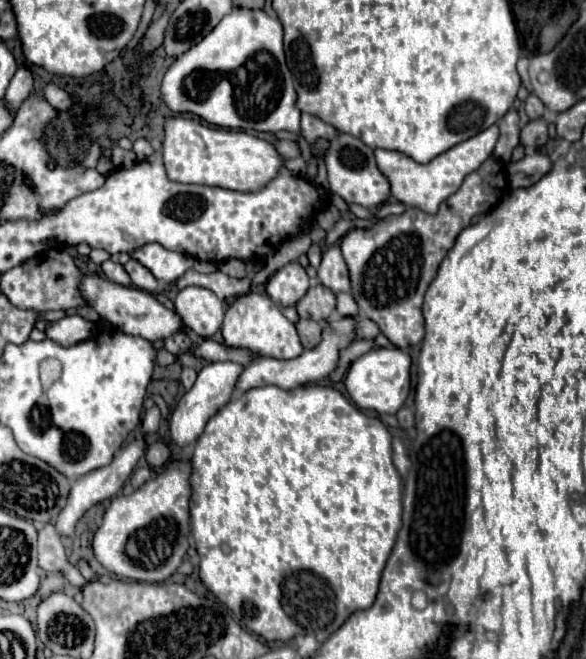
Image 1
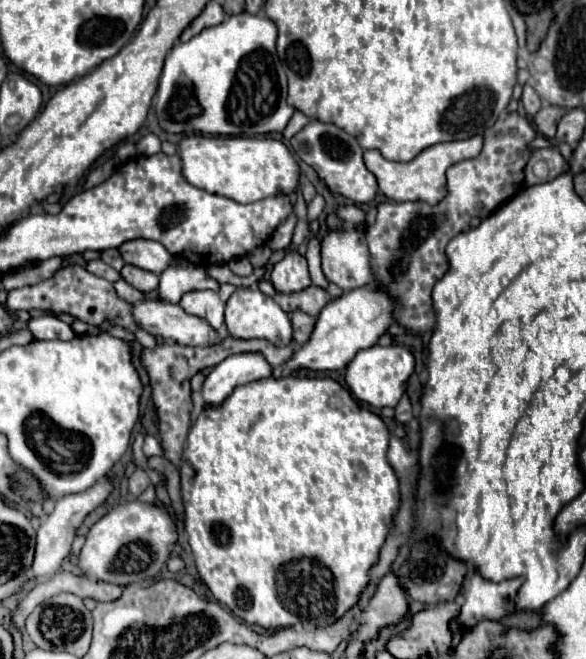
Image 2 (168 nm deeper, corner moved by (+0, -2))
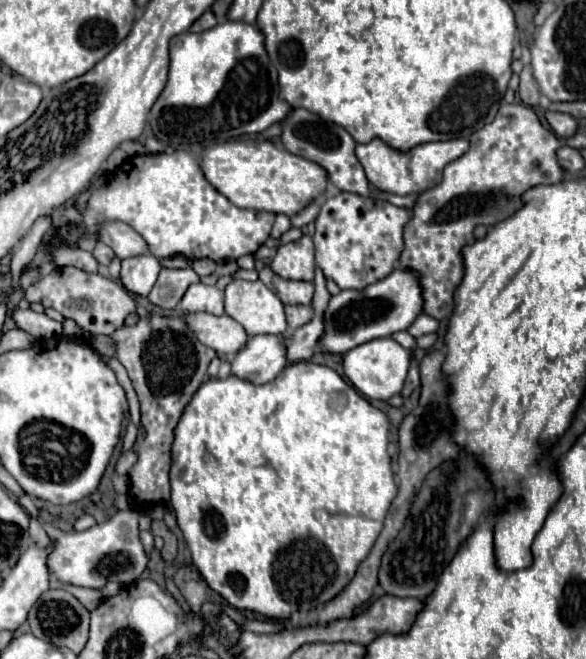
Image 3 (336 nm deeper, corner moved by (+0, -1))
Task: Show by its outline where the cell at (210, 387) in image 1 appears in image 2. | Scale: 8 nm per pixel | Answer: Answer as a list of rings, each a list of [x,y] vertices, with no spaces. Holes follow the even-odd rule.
[[[261,353],[229,355],[207,375],[203,385],[203,399],[205,403],[221,403],[221,399],[225,399],[233,387],[267,379],[271,373],[273,367]]]

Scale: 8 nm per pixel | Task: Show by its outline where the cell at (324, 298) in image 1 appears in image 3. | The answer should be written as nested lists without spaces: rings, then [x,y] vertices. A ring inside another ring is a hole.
[[[267,266],[259,272],[259,278],[265,282],[269,290],[273,290],[283,304],[303,304],[309,306],[313,300],[313,282],[295,282],[295,280],[285,280],[273,274]]]

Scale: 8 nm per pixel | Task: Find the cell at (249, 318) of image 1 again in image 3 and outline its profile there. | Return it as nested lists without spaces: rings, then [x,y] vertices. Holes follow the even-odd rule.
[[[233,280],[225,288],[225,312],[245,328],[247,336],[287,330],[281,300],[261,280]]]

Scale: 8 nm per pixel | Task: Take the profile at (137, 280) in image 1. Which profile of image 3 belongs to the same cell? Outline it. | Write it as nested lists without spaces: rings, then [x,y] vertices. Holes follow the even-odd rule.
[[[151,254],[127,258],[121,262],[121,282],[129,292],[147,296],[157,280],[159,270],[161,270],[161,264]]]

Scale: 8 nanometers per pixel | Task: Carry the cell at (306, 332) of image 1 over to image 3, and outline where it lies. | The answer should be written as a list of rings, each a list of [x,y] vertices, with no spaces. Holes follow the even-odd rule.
[[[285,306],[285,314],[287,314],[289,328],[301,328],[313,320],[311,306]]]

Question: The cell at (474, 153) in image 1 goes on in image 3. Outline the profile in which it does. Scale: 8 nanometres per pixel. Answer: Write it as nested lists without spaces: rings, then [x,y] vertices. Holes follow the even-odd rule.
[[[375,138],[369,144],[357,144],[355,154],[357,154],[361,166],[365,168],[369,182],[375,188],[379,188],[383,192],[393,192],[393,194],[405,196],[405,194],[421,194],[423,190],[437,186],[443,178],[443,168],[449,162],[457,160],[467,150],[469,150],[467,140],[447,140],[447,142],[427,142],[427,144],[415,146],[409,152],[399,152],[399,150],[389,148],[379,138]]]

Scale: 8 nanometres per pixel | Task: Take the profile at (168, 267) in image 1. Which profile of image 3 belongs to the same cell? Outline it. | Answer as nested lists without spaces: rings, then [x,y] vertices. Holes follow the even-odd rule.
[[[109,222],[109,224],[101,224],[99,226],[99,240],[107,246],[111,246],[111,250],[121,258],[131,258],[131,256],[141,256],[141,254],[149,254],[149,246],[147,242],[127,224],[123,222]]]

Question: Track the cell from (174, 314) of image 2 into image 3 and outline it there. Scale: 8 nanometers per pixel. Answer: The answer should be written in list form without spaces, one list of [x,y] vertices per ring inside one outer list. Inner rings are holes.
[[[187,312],[183,318],[199,342],[221,356],[235,356],[247,342],[243,326],[227,314],[213,316],[207,312]]]

